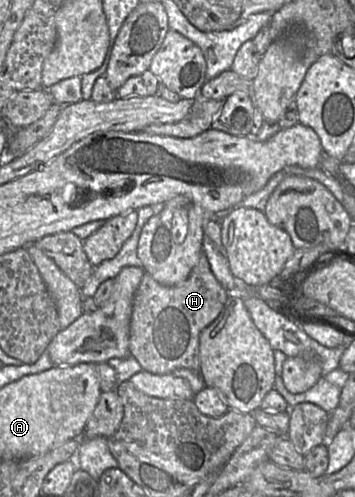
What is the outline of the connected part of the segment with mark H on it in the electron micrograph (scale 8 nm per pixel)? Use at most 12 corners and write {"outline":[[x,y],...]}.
{"outline":[[204,253],[180,285],[145,272],[129,351],[142,371],[200,372],[229,297]]}

